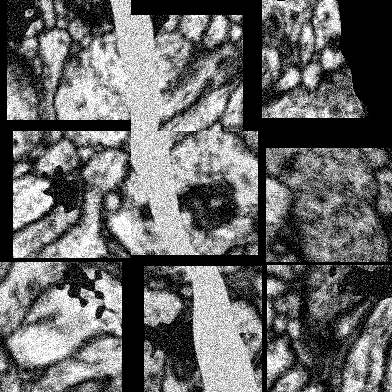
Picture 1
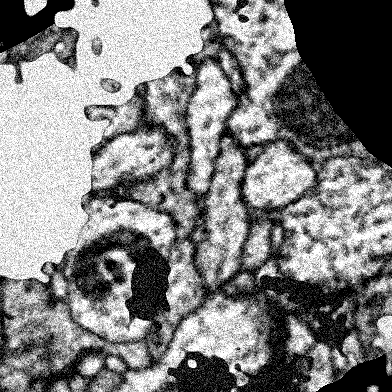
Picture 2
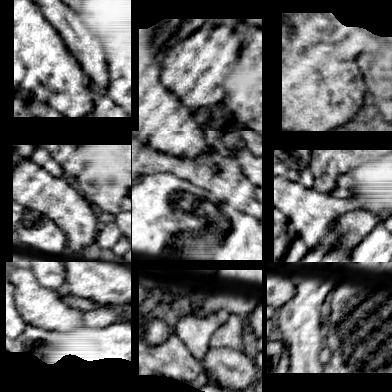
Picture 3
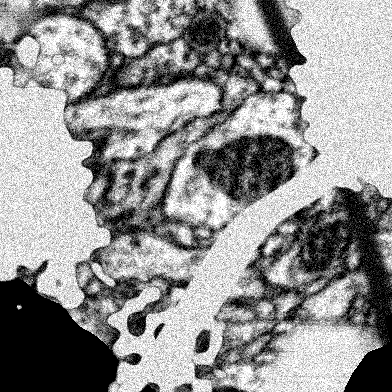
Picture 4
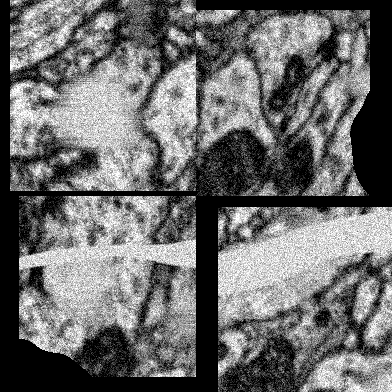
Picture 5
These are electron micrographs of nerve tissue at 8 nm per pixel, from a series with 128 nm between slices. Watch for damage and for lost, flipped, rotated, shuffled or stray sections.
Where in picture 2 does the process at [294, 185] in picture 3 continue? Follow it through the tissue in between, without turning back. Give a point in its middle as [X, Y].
[218, 254]

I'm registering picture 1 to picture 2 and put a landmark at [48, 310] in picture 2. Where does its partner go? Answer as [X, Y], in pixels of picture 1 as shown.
[309, 201]

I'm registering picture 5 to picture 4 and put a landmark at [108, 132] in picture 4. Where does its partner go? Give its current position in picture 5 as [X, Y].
[121, 169]

